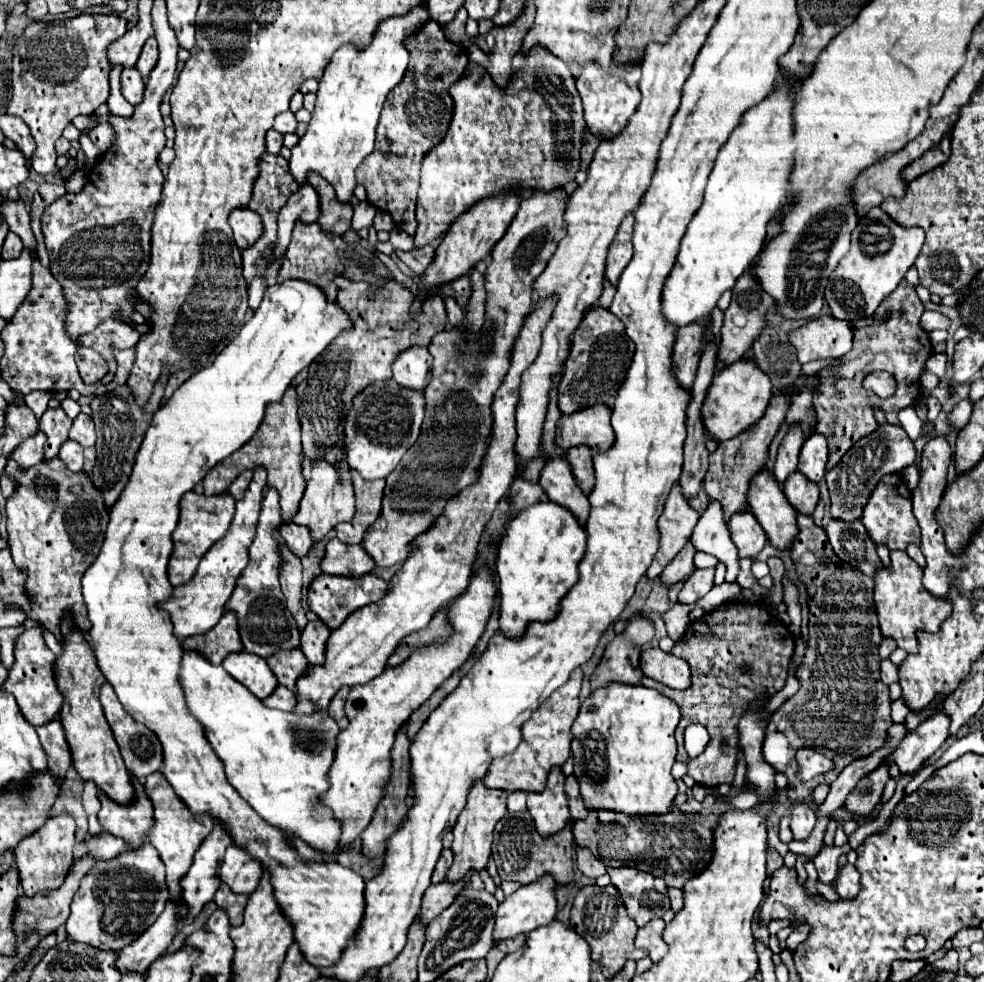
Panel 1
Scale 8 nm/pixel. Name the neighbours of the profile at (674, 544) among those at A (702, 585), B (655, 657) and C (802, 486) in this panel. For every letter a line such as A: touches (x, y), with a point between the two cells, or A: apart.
A: apart
B: apart
C: apart

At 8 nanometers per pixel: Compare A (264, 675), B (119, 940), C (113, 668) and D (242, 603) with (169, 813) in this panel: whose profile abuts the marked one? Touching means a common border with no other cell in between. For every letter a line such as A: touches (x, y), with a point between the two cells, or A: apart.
A: apart
B: touches (164, 866)
C: touches (182, 799)
D: apart

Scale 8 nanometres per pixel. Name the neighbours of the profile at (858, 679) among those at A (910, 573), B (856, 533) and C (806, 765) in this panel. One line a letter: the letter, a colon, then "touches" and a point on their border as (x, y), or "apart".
A: touches (875, 608)
B: touches (842, 559)
C: touches (815, 751)

